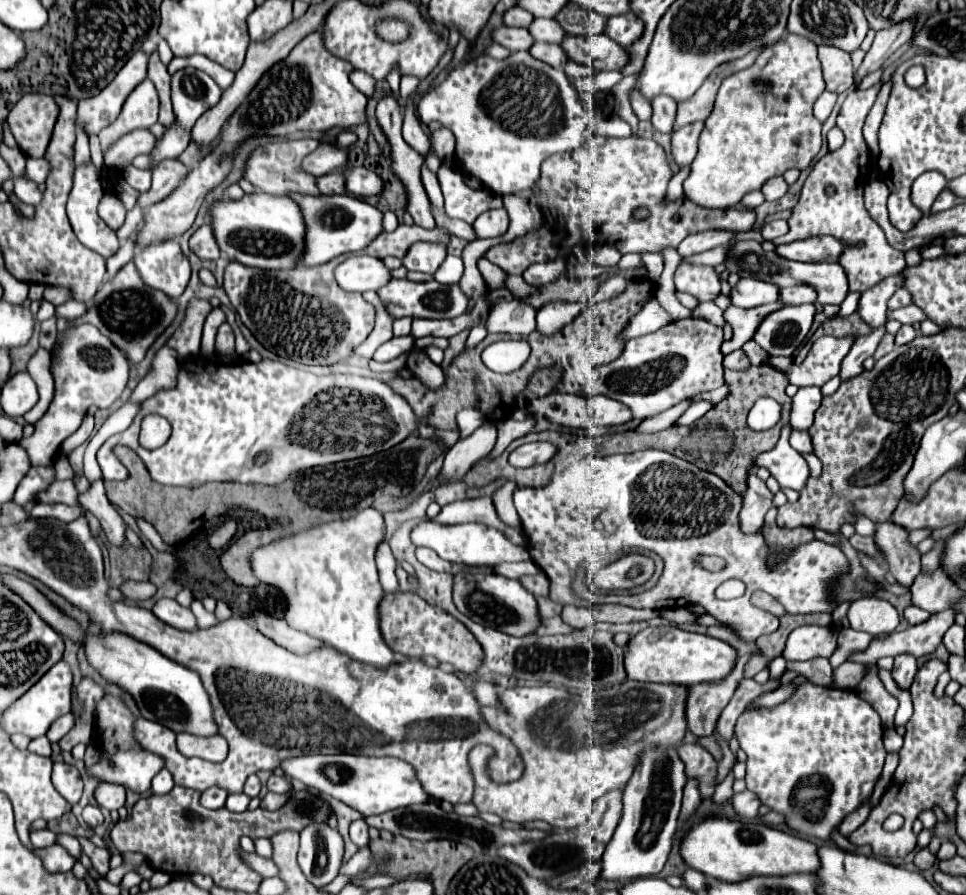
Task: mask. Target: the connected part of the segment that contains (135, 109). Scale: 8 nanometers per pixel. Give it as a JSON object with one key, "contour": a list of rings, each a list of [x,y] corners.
{"contour":[[[143,80],[125,100],[119,118],[99,132],[101,150],[105,152],[115,140],[135,128],[151,128],[157,122],[159,112],[159,98],[151,80]]]}

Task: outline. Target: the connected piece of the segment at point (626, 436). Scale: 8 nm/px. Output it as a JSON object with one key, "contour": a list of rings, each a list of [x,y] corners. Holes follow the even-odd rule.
{"contour":[[[769,364],[751,365],[747,371],[741,372],[724,367],[724,378],[727,386],[729,386],[727,396],[717,406],[713,406],[703,418],[693,422],[691,426],[671,426],[671,428],[657,432],[657,434],[635,434],[633,430],[627,430],[621,434],[601,436],[595,440],[597,456],[631,454],[631,452],[649,450],[649,448],[665,450],[665,452],[669,452],[681,460],[695,464],[697,468],[703,468],[707,472],[717,474],[735,492],[743,494],[747,470],[751,468],[751,458],[755,458],[755,454],[759,454],[759,452],[771,450],[779,440],[781,426],[789,422],[791,398],[785,394],[785,388],[789,382],[787,382],[787,374],[783,374],[781,370],[775,370]],[[763,396],[769,396],[769,398],[777,400],[781,406],[785,406],[785,422],[777,422],[773,428],[769,428],[765,432],[755,432],[747,426],[747,414],[753,408],[753,404]]]}

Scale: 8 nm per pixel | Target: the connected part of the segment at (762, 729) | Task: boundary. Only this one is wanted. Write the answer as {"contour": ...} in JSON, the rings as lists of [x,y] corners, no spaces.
{"contour":[[[805,682],[805,684],[799,684],[793,692],[793,696],[773,708],[759,708],[759,710],[751,710],[751,712],[743,712],[737,720],[737,726],[735,726],[735,734],[739,738],[739,744],[741,748],[745,750],[747,754],[747,788],[751,792],[755,792],[761,802],[781,814],[787,816],[787,826],[801,832],[801,834],[807,834],[807,836],[815,836],[815,838],[821,838],[821,840],[829,840],[831,838],[831,832],[841,824],[841,820],[855,812],[861,802],[865,802],[873,788],[875,788],[875,782],[883,770],[883,762],[885,762],[885,748],[883,748],[883,726],[881,726],[881,718],[879,714],[863,700],[859,698],[859,694],[855,694],[855,690],[845,690],[845,688],[825,688],[825,686],[815,686],[811,682]]]}

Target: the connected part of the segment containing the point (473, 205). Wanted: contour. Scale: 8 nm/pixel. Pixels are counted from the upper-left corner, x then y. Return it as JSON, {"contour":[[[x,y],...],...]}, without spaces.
{"contour":[[[441,166],[437,178],[445,196],[445,212],[449,218],[459,218],[471,224],[479,214],[489,208],[501,208],[503,200],[491,190],[471,190],[459,180],[459,170],[453,166]]]}

